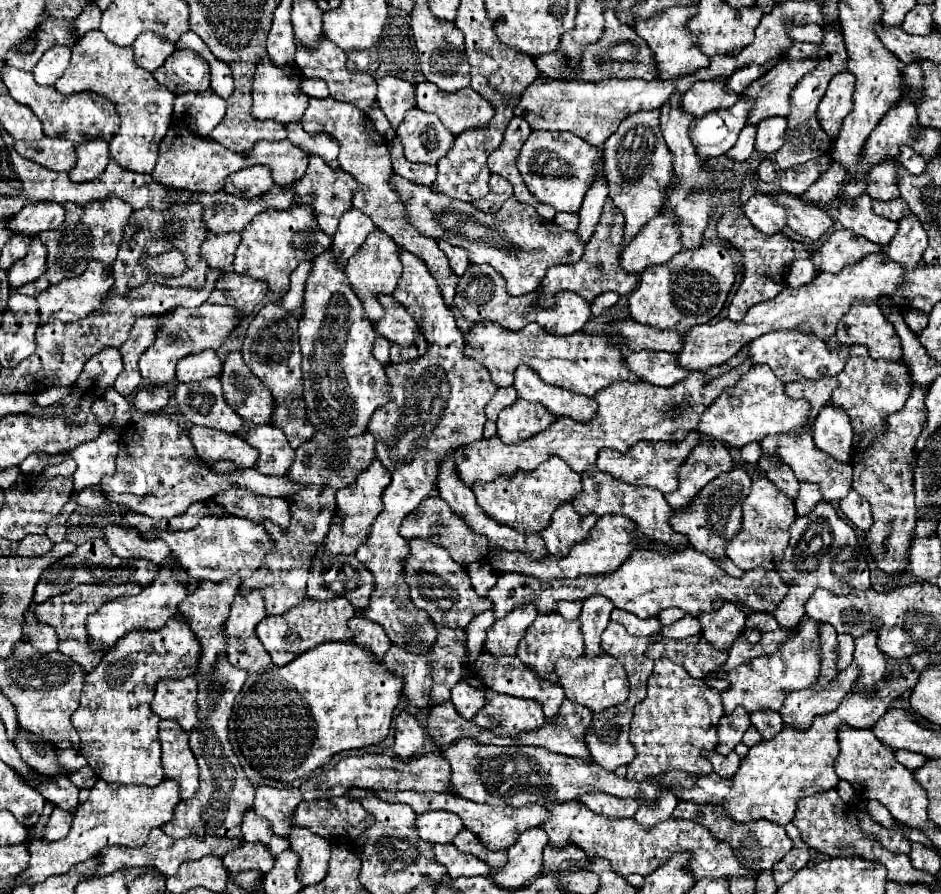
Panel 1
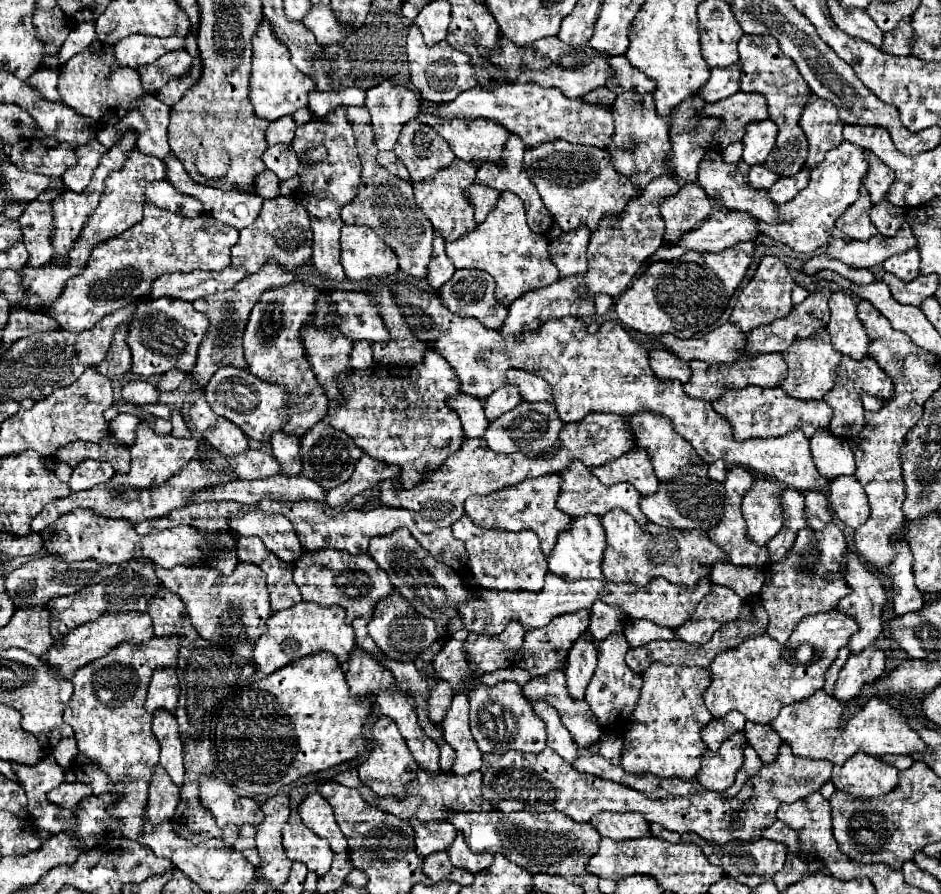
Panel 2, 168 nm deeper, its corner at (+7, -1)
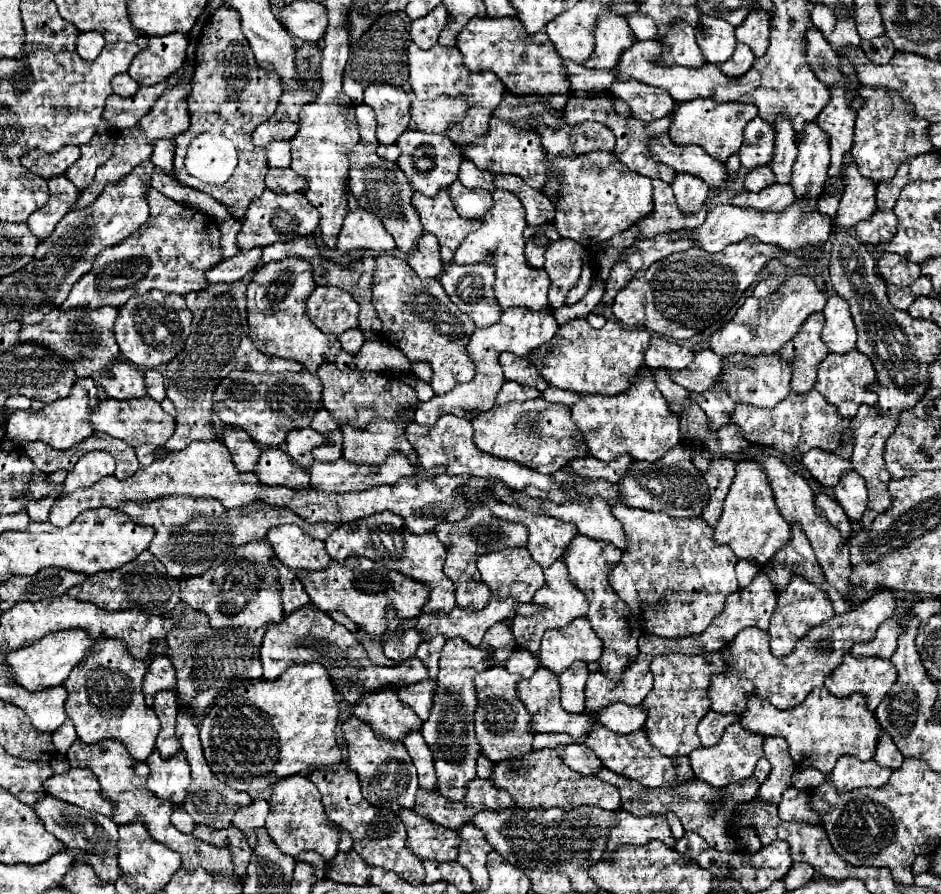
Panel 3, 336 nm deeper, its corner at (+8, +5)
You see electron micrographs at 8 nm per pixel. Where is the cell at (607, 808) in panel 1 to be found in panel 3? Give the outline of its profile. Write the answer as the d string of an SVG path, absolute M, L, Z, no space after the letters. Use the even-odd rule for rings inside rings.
M616 811L616 825L608 837L602 861L612 861L612 853L620 845L648 845L652 839L662 841L670 849L676 847L676 839L670 833L666 817L632 817L630 813Z

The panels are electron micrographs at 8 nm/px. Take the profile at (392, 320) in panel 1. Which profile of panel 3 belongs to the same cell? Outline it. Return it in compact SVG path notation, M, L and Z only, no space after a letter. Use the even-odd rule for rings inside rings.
M316 287L306 301L306 315L322 333L340 335L358 327L358 303L340 287Z

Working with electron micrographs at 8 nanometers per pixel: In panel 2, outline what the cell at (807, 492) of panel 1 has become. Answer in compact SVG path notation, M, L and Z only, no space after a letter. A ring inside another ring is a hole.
M819 491L805 493L805 521L811 529L821 529L831 521L829 501Z

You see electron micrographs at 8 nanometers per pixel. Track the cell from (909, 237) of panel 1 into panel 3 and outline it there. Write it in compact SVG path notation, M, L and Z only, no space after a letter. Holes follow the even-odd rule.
M882 253L878 259L878 277L894 287L910 287L920 277L920 265L908 263L896 253Z

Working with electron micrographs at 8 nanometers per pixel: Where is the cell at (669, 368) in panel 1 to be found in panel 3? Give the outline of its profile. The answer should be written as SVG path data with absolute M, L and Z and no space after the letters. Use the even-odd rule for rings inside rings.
M656 335L650 339L650 347L646 353L646 365L650 369L684 369L692 363L692 359L694 351L690 351L686 345Z

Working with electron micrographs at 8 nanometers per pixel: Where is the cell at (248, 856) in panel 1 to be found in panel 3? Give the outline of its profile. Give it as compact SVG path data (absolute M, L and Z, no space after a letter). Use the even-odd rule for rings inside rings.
M254 799L250 805L246 805L244 809L240 809L234 819L232 819L232 825L238 827L246 839L248 839L248 845L254 849L256 847L256 829L264 825L268 817L268 803L264 799Z

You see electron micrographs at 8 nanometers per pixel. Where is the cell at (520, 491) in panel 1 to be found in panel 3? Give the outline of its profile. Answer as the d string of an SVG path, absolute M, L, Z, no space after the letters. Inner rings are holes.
M488 501L488 509L500 519L524 523L528 527L528 551L542 569L548 569L556 559L560 559L568 543L578 535L576 525L556 521L554 517L532 515L524 509L512 509L512 505L494 505L494 501Z

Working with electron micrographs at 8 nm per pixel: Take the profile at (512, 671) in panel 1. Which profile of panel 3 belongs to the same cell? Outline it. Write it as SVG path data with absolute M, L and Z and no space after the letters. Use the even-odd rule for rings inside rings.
M584 743L562 745L562 747L558 747L558 753L570 769L574 769L582 775L596 775L604 767L604 763L596 757L596 753L592 749L588 749Z

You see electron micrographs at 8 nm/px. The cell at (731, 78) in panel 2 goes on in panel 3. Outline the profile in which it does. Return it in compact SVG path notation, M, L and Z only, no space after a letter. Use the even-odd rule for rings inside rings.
M738 43L736 51L734 51L734 57L728 59L728 61L724 61L724 63L720 63L718 67L728 77L740 77L740 75L744 75L752 67L754 59L756 57L754 57L752 49L748 45L744 45L744 43Z

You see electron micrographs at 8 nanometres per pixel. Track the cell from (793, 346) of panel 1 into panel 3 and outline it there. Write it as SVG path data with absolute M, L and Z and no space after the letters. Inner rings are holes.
M706 349L706 351L696 353L696 357L688 365L688 369L668 371L668 373L670 373L670 379L674 383L678 383L680 387L702 393L718 381L720 369L722 369L722 359L716 353L712 353L710 349Z

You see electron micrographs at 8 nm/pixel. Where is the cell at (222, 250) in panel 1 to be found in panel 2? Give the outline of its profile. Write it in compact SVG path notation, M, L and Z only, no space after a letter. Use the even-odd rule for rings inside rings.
M144 203L141 223L127 229L119 237L99 243L87 265L77 277L65 283L61 295L43 311L53 317L61 329L85 331L95 327L105 315L127 307L133 299L149 295L151 281L163 273L189 273L195 269L221 271L229 265L231 247L239 239L239 231L207 213L197 219L175 215L151 203Z

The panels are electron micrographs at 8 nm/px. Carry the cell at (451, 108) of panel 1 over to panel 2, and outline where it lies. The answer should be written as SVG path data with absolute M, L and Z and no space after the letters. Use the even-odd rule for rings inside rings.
M421 99L421 107L419 107L415 119L417 119L419 123L431 125L431 127L451 145L453 153L455 153L459 159L465 159L465 161L469 161L469 159L477 159L477 161L499 161L501 149L503 149L503 145L505 145L505 141L507 141L507 131L505 131L505 127L501 127L501 125L497 125L497 123L493 123L493 121L485 121L485 119L451 119L451 121L445 119L445 121L443 121L437 113L435 113L435 115L433 115L433 113L427 115L427 111L423 109L423 103L427 103L427 101Z

